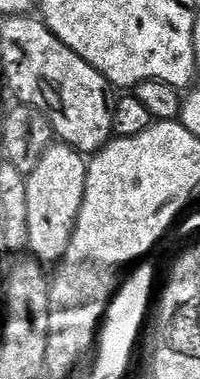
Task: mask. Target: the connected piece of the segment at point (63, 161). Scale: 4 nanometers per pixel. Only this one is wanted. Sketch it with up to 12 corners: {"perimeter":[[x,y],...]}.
{"perimeter":[[53,144],[25,179],[28,249],[60,263],[85,199],[86,159]]}

